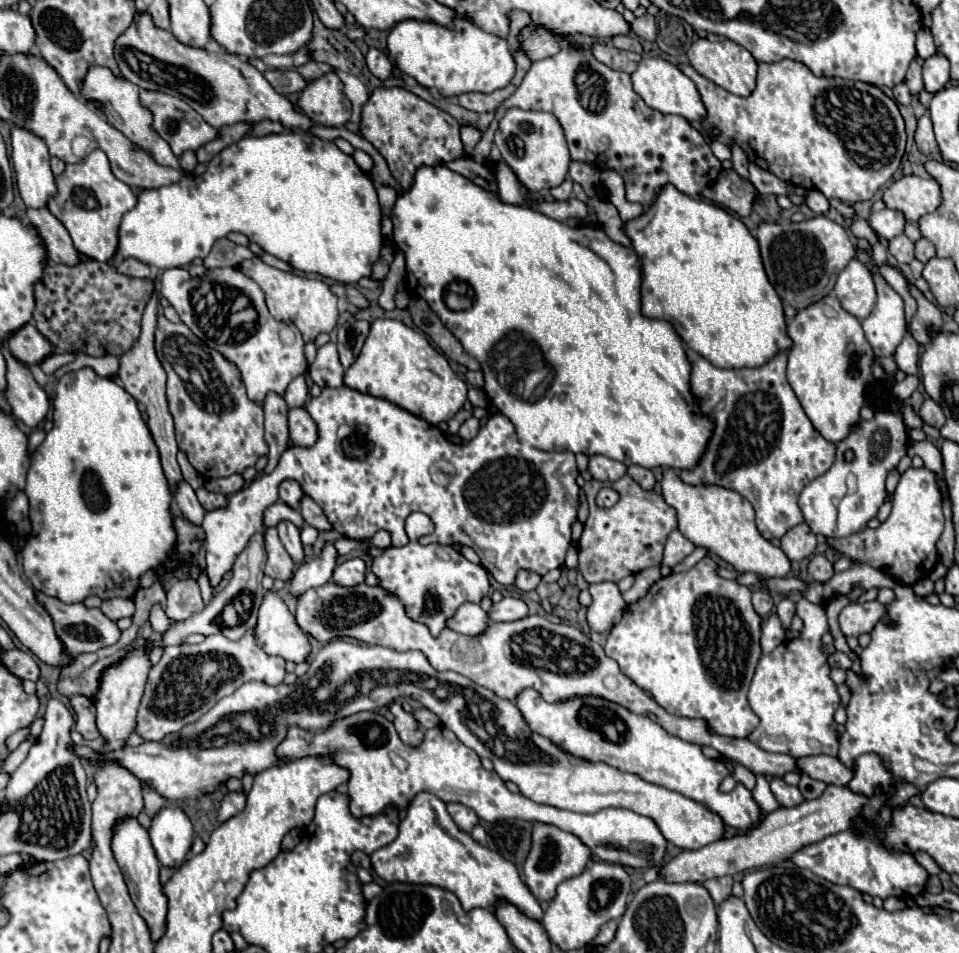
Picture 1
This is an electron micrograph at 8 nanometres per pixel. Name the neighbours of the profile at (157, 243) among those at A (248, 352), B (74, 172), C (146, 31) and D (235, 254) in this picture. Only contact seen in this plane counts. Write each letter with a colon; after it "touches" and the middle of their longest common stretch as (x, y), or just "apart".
A: touches (171, 267)
B: touches (119, 228)
C: touches (296, 130)
D: touches (214, 243)

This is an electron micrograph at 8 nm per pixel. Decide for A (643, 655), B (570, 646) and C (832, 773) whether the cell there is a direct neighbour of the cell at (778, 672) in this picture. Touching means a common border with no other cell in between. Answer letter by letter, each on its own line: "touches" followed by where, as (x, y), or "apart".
A: touches (748, 700)
B: touches (768, 751)
C: touches (817, 754)

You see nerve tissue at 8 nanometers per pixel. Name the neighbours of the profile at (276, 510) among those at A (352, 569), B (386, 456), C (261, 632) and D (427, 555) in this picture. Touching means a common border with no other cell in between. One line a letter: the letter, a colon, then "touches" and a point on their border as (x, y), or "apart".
A: apart
B: touches (264, 512)
C: apart
D: apart

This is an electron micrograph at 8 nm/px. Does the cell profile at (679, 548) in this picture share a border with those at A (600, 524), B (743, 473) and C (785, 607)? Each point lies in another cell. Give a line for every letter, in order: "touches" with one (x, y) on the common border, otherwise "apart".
A: touches (665, 543)
B: apart
C: apart

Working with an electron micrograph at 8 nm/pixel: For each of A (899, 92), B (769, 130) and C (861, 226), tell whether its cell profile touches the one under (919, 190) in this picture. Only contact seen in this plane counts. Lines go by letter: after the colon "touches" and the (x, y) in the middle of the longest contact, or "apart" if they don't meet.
A: apart
B: touches (886, 184)
C: apart

